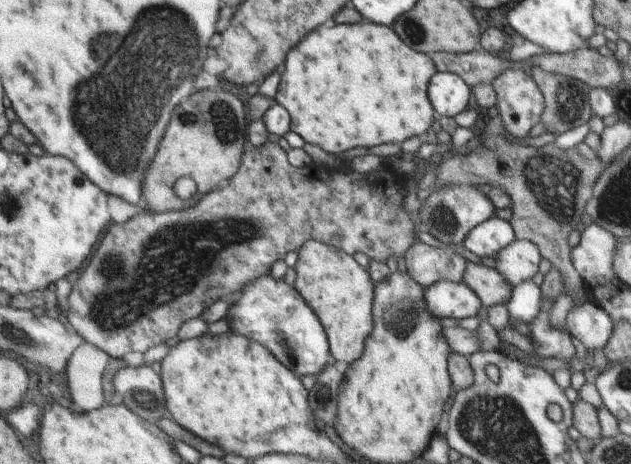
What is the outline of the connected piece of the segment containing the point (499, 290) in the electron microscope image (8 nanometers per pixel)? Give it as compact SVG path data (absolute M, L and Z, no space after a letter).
M467 262L463 282L488 308L498 304L506 305L511 300L513 287L494 268L483 264Z

